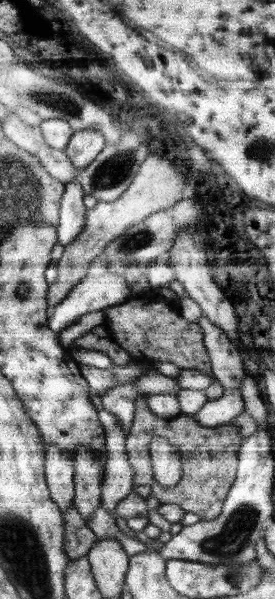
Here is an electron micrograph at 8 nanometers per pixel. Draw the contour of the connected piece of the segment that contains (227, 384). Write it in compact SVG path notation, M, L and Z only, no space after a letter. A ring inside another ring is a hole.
M201 315L197 323L203 330L204 345L210 356L215 380L221 383L224 390L241 391L241 384L247 378L247 370L237 346L231 343L223 329L213 324L205 315Z

